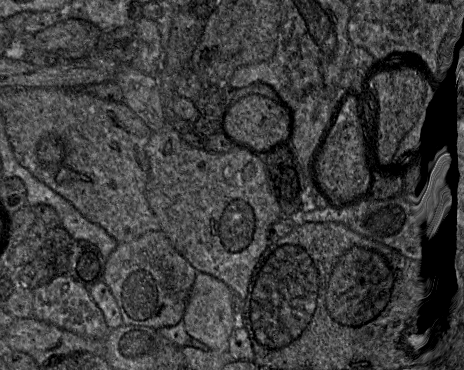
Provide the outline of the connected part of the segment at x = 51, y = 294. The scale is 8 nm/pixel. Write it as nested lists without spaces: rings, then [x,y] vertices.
[[[57,275],[32,290],[33,317],[61,329],[92,339],[104,339],[109,332],[102,311],[89,295],[88,289],[68,275]]]

